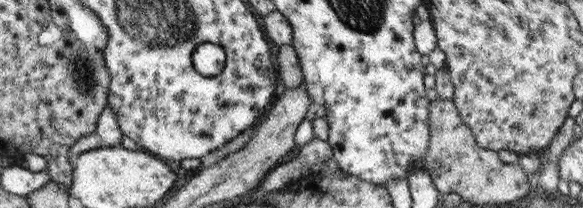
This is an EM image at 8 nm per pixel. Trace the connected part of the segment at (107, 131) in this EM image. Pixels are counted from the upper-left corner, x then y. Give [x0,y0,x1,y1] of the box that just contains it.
[67,106,121,157]

